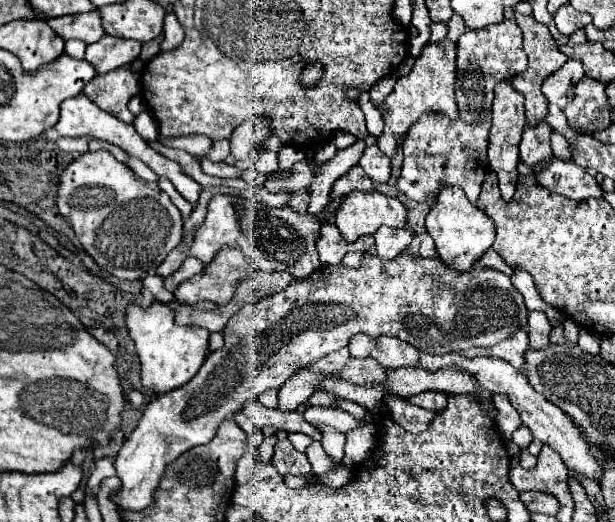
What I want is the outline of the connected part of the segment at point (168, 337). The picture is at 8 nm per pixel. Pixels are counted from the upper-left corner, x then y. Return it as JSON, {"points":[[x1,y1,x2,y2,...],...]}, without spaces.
{"points":[[154,302,148,310,138,304,126,310,126,324,132,340,136,342,136,352,142,364,142,384,144,388,166,394,178,386,184,386,196,376,208,354,208,332,204,328,182,328,174,324,174,310,162,302]]}

